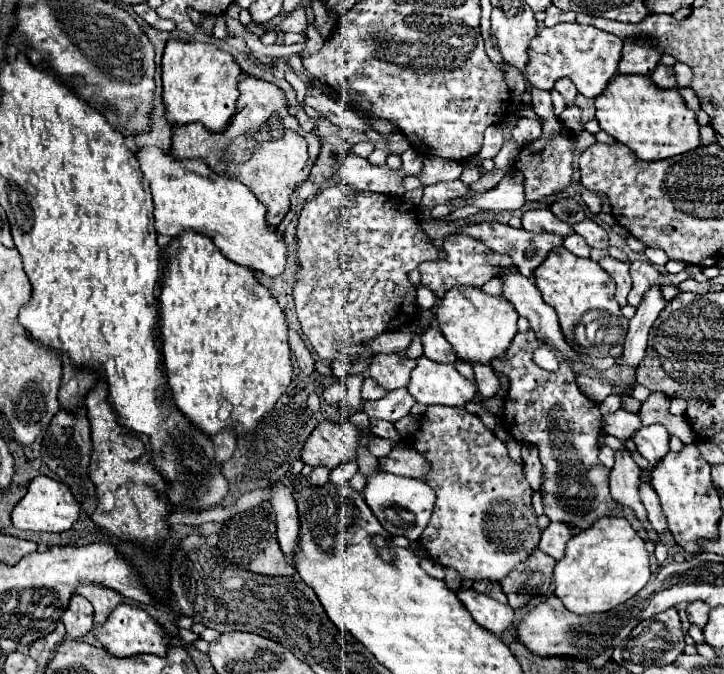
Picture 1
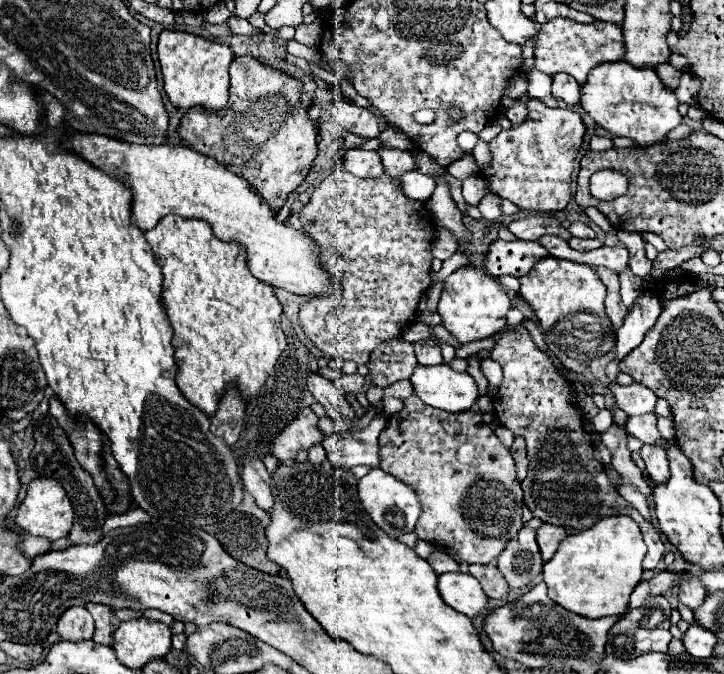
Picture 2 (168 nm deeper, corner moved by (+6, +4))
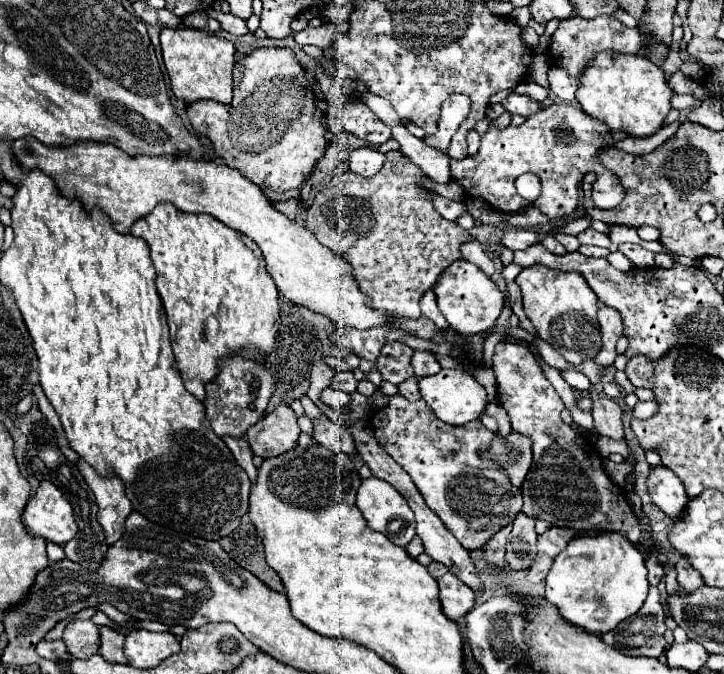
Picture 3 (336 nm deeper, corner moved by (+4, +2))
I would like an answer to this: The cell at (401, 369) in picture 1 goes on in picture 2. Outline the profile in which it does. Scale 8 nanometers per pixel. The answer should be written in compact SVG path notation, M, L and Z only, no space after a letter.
M392 340L382 342L370 354L370 380L374 386L386 388L402 378L410 378L416 366L414 346L406 340Z

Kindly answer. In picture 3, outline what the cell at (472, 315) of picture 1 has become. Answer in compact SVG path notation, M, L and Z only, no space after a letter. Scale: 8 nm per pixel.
M466 260L452 262L432 290L436 294L440 312L448 320L448 326L462 336L474 336L478 332L490 330L504 308L502 292L498 290L498 286L476 264L470 264Z

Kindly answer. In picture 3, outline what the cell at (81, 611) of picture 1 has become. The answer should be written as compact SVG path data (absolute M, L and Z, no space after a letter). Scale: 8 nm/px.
M74 620L64 630L64 642L74 658L90 658L100 648L98 628L90 620Z

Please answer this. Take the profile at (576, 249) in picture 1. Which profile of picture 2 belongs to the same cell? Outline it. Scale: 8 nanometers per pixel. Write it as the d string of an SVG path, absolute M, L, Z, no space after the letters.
M570 238L570 246L574 248L574 250L580 250L580 252L586 252L586 250L594 250L594 248L600 248L602 244L600 244L600 240L598 238L594 238L594 240L582 240L582 238Z

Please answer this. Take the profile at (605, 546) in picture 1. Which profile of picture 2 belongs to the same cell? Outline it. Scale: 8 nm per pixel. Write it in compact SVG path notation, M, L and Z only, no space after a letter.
M606 516L600 522L596 522L592 528L566 536L560 542L560 548L554 554L554 558L544 564L544 582L548 584L548 596L562 608L582 614L586 618L604 618L604 616L622 614L628 606L634 586L642 578L644 556L646 556L646 544L642 540L642 532L638 524L630 516Z

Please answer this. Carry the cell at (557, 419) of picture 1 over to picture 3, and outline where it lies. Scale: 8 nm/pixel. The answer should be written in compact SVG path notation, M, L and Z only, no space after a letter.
M500 342L492 362L498 402L506 408L512 430L532 438L534 464L520 488L524 498L522 512L576 532L620 532L636 544L640 540L640 524L628 506L626 492L606 476L596 448L584 438L578 438L578 434L562 422L560 412L564 404L536 364L532 352L522 344Z

